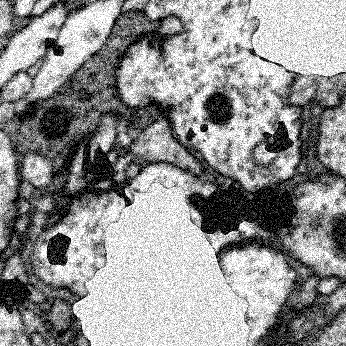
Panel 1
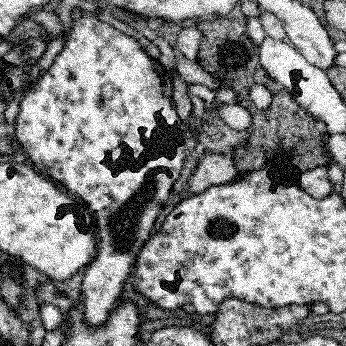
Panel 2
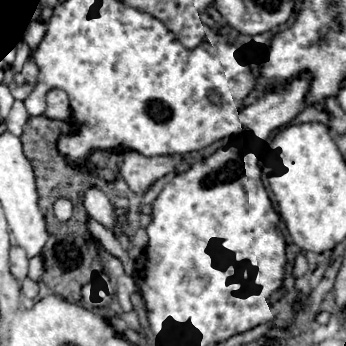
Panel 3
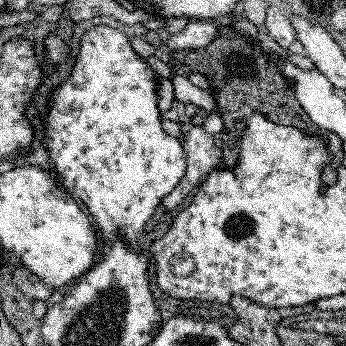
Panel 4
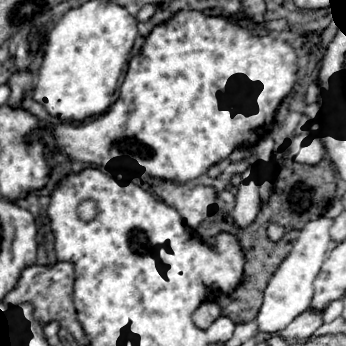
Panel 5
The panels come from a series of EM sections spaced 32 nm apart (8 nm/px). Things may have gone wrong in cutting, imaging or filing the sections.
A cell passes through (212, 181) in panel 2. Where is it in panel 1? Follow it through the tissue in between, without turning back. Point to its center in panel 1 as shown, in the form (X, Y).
(157, 142)

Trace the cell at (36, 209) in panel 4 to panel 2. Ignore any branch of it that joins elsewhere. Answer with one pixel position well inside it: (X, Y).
(31, 219)

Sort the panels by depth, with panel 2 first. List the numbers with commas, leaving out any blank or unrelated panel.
2, 3, 5, 1, 4

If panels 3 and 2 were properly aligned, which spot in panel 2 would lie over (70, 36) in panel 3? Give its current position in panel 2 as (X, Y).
(338, 249)

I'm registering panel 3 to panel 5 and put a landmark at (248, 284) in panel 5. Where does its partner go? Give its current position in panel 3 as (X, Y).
(46, 154)

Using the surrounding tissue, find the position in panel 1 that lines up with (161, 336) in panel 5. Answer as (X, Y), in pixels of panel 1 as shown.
(216, 15)

